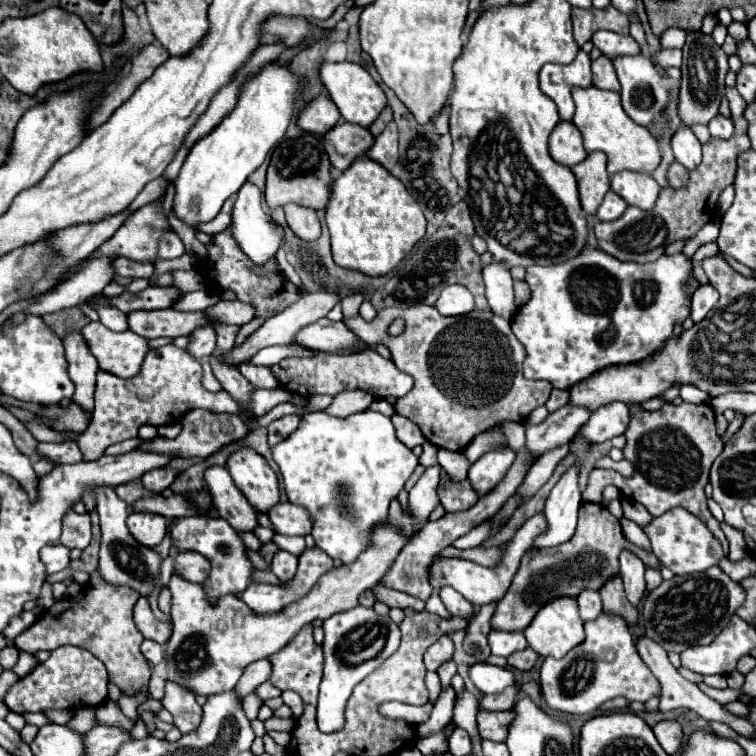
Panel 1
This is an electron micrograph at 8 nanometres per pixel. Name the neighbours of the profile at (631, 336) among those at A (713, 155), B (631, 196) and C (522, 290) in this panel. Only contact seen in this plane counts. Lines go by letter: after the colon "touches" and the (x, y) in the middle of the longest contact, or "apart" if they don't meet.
A: touches (626, 260)
B: apart
C: touches (529, 293)

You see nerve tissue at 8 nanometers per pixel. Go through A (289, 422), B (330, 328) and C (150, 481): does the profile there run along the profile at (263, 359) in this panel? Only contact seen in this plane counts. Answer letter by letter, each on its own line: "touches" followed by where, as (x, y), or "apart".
A: apart
B: touches (303, 346)
C: apart

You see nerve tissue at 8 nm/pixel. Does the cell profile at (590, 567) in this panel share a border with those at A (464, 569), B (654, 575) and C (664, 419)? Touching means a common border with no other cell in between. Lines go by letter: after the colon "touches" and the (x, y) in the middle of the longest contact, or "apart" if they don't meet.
A: touches (514, 574)
B: touches (653, 567)
C: touches (591, 501)

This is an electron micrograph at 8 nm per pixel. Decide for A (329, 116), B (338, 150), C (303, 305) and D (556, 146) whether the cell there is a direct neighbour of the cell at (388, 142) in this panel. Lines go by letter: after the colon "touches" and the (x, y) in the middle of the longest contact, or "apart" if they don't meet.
A: apart
B: touches (371, 147)
C: apart
D: apart

